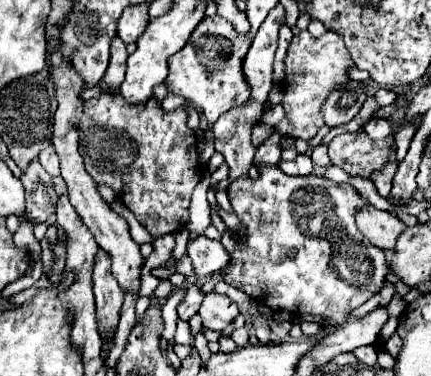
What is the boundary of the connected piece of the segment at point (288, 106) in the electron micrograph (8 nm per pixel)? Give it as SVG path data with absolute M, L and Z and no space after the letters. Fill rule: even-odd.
M306 30L292 38L288 46L288 54L284 60L286 76L284 76L284 96L282 96L282 108L284 108L284 120L274 126L274 130L280 136L286 138L302 138L312 140L318 130L324 126L322 118L322 104L328 98L328 94L334 90L336 84L348 82L346 68L352 66L350 52L346 50L342 36L328 30L324 36L314 38Z

